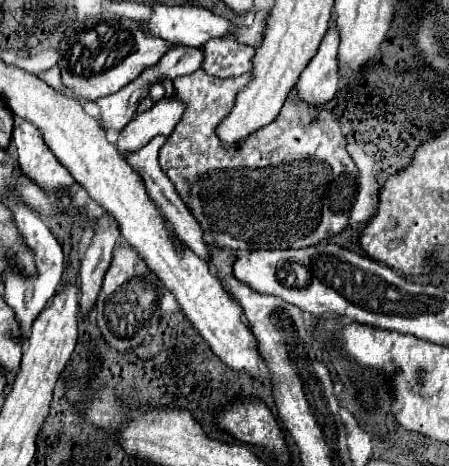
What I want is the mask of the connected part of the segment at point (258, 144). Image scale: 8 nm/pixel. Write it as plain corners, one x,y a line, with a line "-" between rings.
202,70
180,76
174,80
176,96
186,102
186,112
176,124
174,132
160,148
160,166
172,180
178,194
186,200
186,206
194,212
208,242
220,248
246,254
252,250
276,250
276,248
308,248
322,238
342,232
348,224
350,208
358,194
358,168
352,162
344,146
338,120
324,108
310,108
298,102
296,94
290,94
280,116
264,130
246,138
238,148
224,150
216,138
218,122
228,114
236,94
250,82
250,74
238,78
214,78

